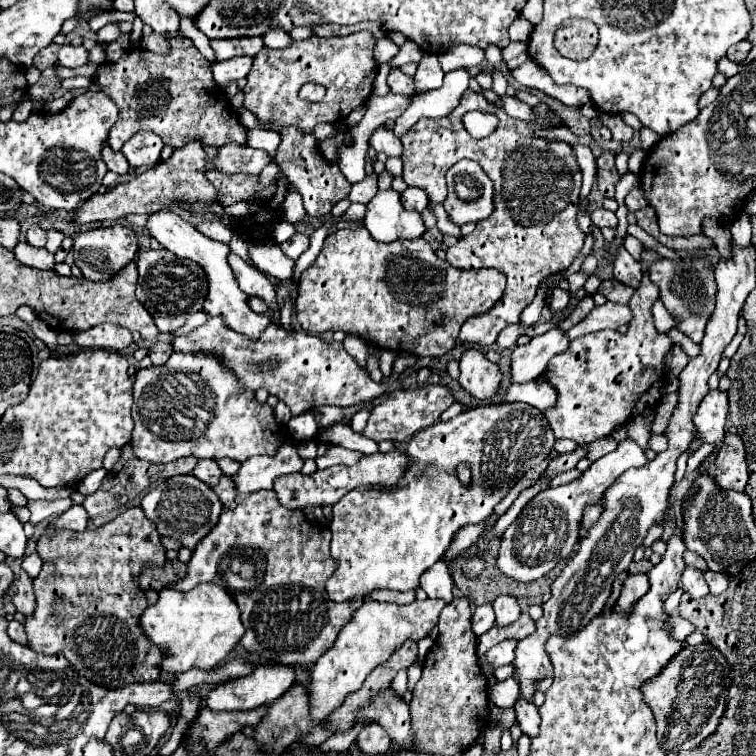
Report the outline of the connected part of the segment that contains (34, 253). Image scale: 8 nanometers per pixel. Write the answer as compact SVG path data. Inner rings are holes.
M21 241L13 253L15 253L15 259L19 263L27 265L27 267L45 269L45 271L55 267L55 259L53 259L53 255L47 249L31 249L25 241Z

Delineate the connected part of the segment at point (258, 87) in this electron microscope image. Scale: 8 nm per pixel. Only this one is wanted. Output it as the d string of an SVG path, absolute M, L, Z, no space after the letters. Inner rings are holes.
M359 31L347 37L331 37L323 39L313 35L311 39L305 41L293 41L287 49L263 49L259 55L253 57L253 69L247 75L247 85L245 85L245 103L243 107L249 109L251 113L257 115L261 123L271 121L273 129L281 129L283 125L297 125L299 129L305 129L305 133L313 133L313 127L317 123L339 123L345 121L345 117L359 105L365 105L367 99L371 97L373 91L373 79L377 75L377 61L373 57L377 39L369 31ZM303 83L319 83L327 89L325 97L317 103L311 101L301 101L299 99L299 89Z

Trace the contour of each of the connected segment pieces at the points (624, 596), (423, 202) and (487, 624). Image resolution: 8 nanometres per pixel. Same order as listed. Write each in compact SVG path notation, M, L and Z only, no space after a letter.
M637 573L637 575L629 575L623 583L623 589L621 589L621 595L617 599L617 605L621 607L621 611L629 613L631 611L631 605L641 599L645 593L649 591L649 577L647 573Z
M407 187L401 193L401 203L405 205L405 209L409 211L423 211L429 205L429 197L423 189L419 187Z
M491 605L477 607L473 613L473 619L471 619L471 625L473 625L473 633L477 637L487 633L493 627L493 607Z

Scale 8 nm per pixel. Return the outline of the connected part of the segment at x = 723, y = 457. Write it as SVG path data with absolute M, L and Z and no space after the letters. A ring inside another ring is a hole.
M725 433L723 445L715 459L713 477L717 483L721 483L723 489L743 491L747 485L747 461L745 461L745 447L739 435Z

